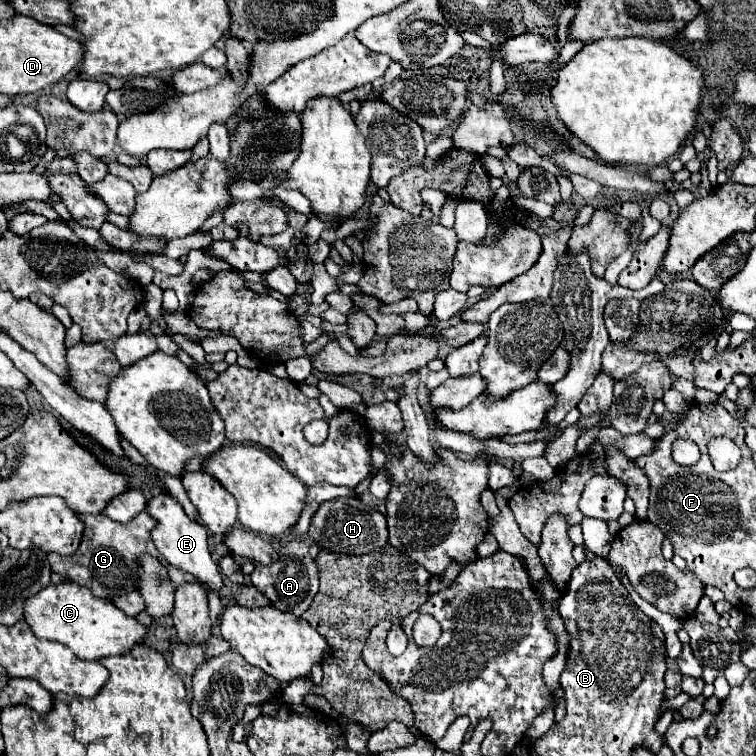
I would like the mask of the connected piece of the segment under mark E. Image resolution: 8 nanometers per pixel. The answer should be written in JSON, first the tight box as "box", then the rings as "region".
{"box":[147,495,223,593],"region":[[[157,495],[147,503],[147,513],[157,519],[157,527],[153,529],[151,537],[155,541],[157,551],[167,559],[169,565],[187,571],[191,575],[197,577],[197,581],[201,583],[201,587],[211,593],[211,591],[221,591],[223,589],[223,579],[219,573],[219,567],[215,565],[215,561],[211,559],[211,553],[207,549],[207,531],[199,521],[193,521],[187,517],[187,513],[183,511],[181,503],[175,501],[171,495]]]}

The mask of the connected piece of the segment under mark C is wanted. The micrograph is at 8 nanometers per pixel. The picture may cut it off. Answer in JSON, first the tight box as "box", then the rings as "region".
{"box":[25,581,147,661],"region":[[[73,581],[49,585],[37,595],[25,601],[25,621],[39,639],[63,643],[83,661],[99,661],[111,655],[125,655],[139,645],[147,633],[147,627],[137,619],[127,617],[113,603],[105,603],[91,595],[87,587],[79,587]]]}

